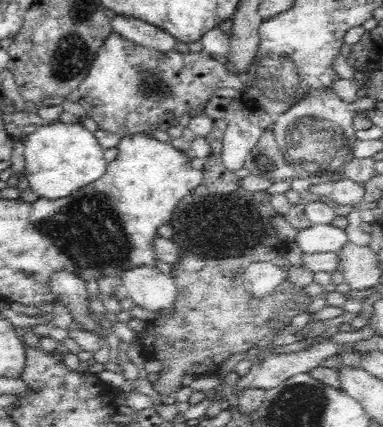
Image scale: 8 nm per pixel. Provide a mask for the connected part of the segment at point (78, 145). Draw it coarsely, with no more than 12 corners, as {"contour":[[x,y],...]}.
{"contour":[[79,122],[27,130],[26,177],[38,200],[98,181],[104,150]]}

